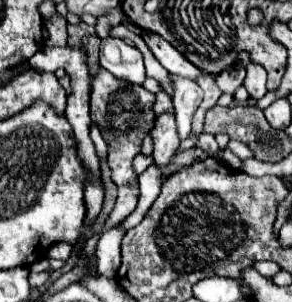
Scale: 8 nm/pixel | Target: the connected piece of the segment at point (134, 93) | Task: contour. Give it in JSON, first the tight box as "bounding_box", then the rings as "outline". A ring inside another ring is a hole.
{"bounding_box":[90,71,156,185],"outline":[[[102,71],[92,79],[92,99],[90,99],[90,117],[100,127],[104,141],[108,143],[108,161],[112,169],[112,179],[116,185],[136,183],[136,173],[132,167],[132,159],[140,153],[144,137],[152,131],[156,123],[156,115],[152,111],[154,95],[144,87],[134,87],[130,83],[122,83],[114,79],[108,71]],[[138,113],[140,113],[140,133],[138,133]],[[136,123],[136,133],[134,133]]]}

